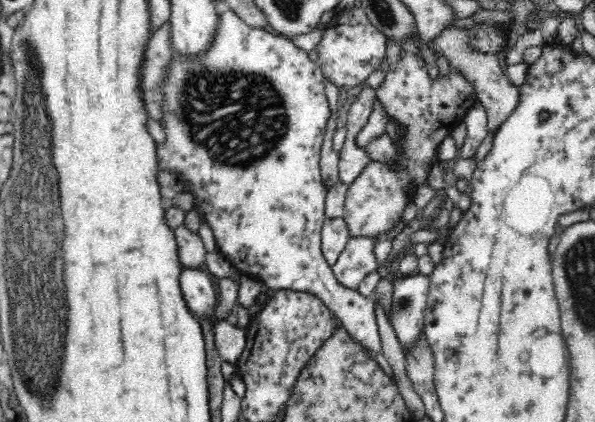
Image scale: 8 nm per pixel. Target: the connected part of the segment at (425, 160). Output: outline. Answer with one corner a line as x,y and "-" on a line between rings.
402,50
398,62
390,65
389,69
384,71
384,82
375,90
376,100
382,104
380,107
384,107
390,121
400,125
401,132
398,140
392,140
394,149
397,151
396,159
392,163
371,161
350,184
346,185
342,219
346,221
348,233
352,237
372,237
374,240
380,240
402,218
408,216
413,209
412,198
414,198
415,192
422,185
428,185
429,170
438,162
437,150
440,143
448,136
451,136
451,130
454,126
463,122
466,113
478,101
478,95
476,95
472,80
468,80
457,68
449,66
447,74
438,73
436,78
431,79
426,65
427,63
420,52
415,54

